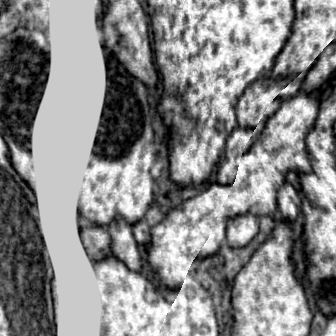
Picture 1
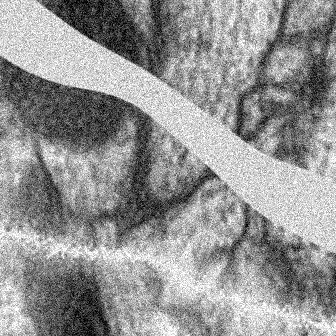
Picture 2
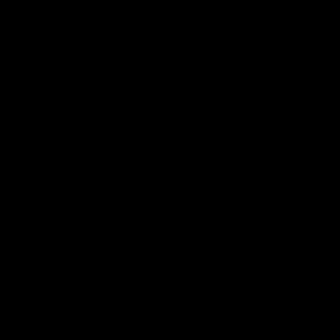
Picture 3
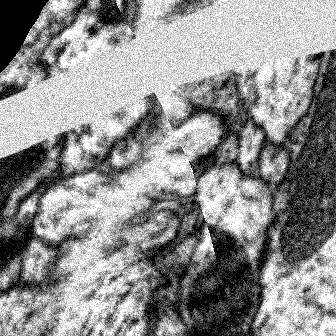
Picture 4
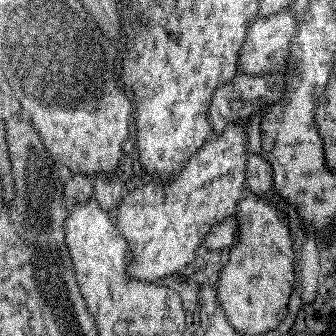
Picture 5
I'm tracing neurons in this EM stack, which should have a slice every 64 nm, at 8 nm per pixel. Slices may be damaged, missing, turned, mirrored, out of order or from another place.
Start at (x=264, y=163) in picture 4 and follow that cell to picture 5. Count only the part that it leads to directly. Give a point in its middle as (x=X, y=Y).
(x=79, y=189)

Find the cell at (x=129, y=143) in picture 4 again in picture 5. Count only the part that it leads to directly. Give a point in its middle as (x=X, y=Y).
(x=259, y=174)

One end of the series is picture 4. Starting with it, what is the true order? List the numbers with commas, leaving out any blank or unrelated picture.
4, 1, 2, 5

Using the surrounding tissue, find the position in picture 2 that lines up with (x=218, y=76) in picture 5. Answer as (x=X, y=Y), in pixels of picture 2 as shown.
(x=247, y=80)

